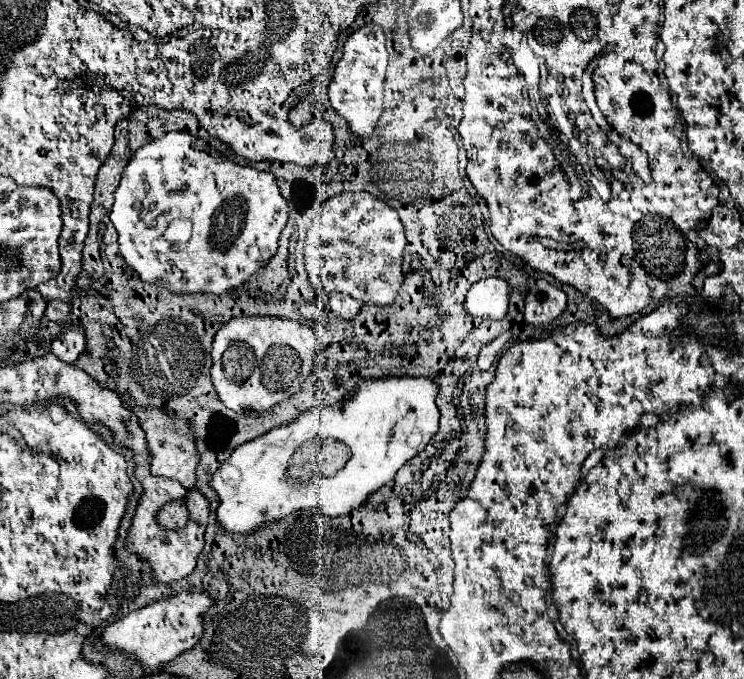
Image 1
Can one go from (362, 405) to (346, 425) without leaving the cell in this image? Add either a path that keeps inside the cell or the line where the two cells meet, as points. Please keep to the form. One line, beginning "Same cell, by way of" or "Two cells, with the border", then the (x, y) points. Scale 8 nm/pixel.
Same cell, by way of (356, 415)

